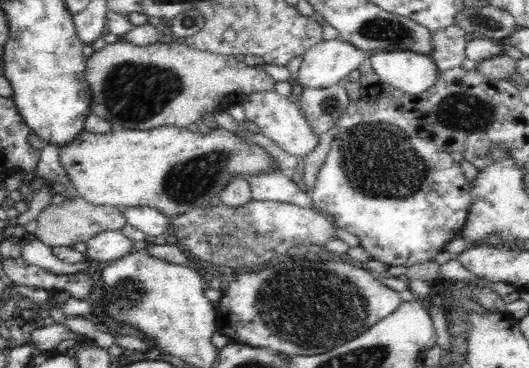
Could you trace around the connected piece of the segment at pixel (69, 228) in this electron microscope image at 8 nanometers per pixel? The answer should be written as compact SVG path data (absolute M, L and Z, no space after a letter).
M75 197L61 204L49 204L37 217L38 227L32 237L49 246L72 246L76 242L87 242L95 234L106 230L120 230L126 226L126 216L121 208L113 206L96 206L83 198Z

